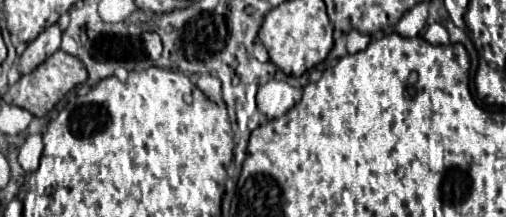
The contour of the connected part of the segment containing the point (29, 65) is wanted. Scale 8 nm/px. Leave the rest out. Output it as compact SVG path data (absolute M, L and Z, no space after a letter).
M52 25L46 31L42 31L34 41L28 43L26 51L20 55L20 73L34 71L46 57L50 57L54 51L60 49L62 41L62 29L60 25Z

